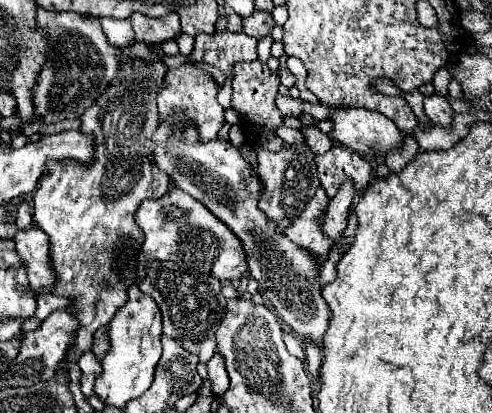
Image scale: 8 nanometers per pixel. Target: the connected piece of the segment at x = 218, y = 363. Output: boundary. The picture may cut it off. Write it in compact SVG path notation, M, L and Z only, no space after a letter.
M215 353L215 357L209 359L207 369L209 369L209 379L213 381L213 393L223 395L229 387L229 375L225 371L225 359L219 353Z

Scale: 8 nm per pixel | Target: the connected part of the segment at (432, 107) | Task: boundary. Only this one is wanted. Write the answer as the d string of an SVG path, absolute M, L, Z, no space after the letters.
M433 93L433 95L423 99L423 105L425 105L425 115L429 117L431 123L441 125L441 127L449 127L451 125L451 121L453 121L453 109L449 107L445 97Z

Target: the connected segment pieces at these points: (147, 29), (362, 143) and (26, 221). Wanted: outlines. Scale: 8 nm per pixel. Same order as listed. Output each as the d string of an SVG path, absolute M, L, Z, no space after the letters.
M135 13L131 21L133 21L137 41L145 41L145 43L165 43L181 33L177 13L169 13L165 17L147 17Z
M363 107L331 109L329 121L335 127L335 141L365 157L373 157L377 153L385 155L387 151L403 145L401 131L393 121Z
M21 201L19 207L17 207L17 213L15 213L15 225L19 229L29 229L33 225L33 219L31 219L31 207L27 201Z

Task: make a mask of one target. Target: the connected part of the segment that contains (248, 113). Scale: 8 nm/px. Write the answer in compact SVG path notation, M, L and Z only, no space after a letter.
M259 61L251 63L237 63L233 67L235 79L233 79L233 109L239 111L245 119L247 125L251 125L251 137L255 143L265 145L265 149L279 151L283 147L283 141L275 135L275 127L283 123L281 113L275 107L275 97L277 97L277 87L279 87L279 75L277 71L271 71L267 65Z

